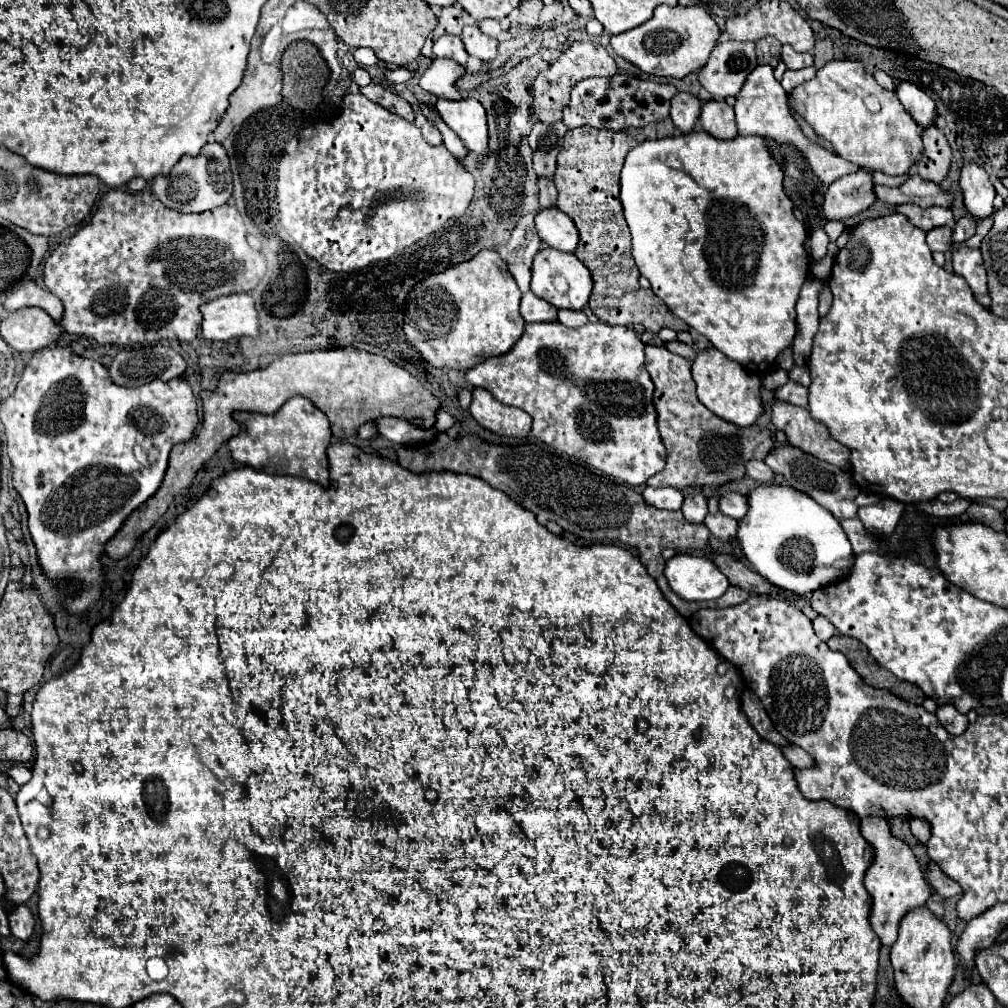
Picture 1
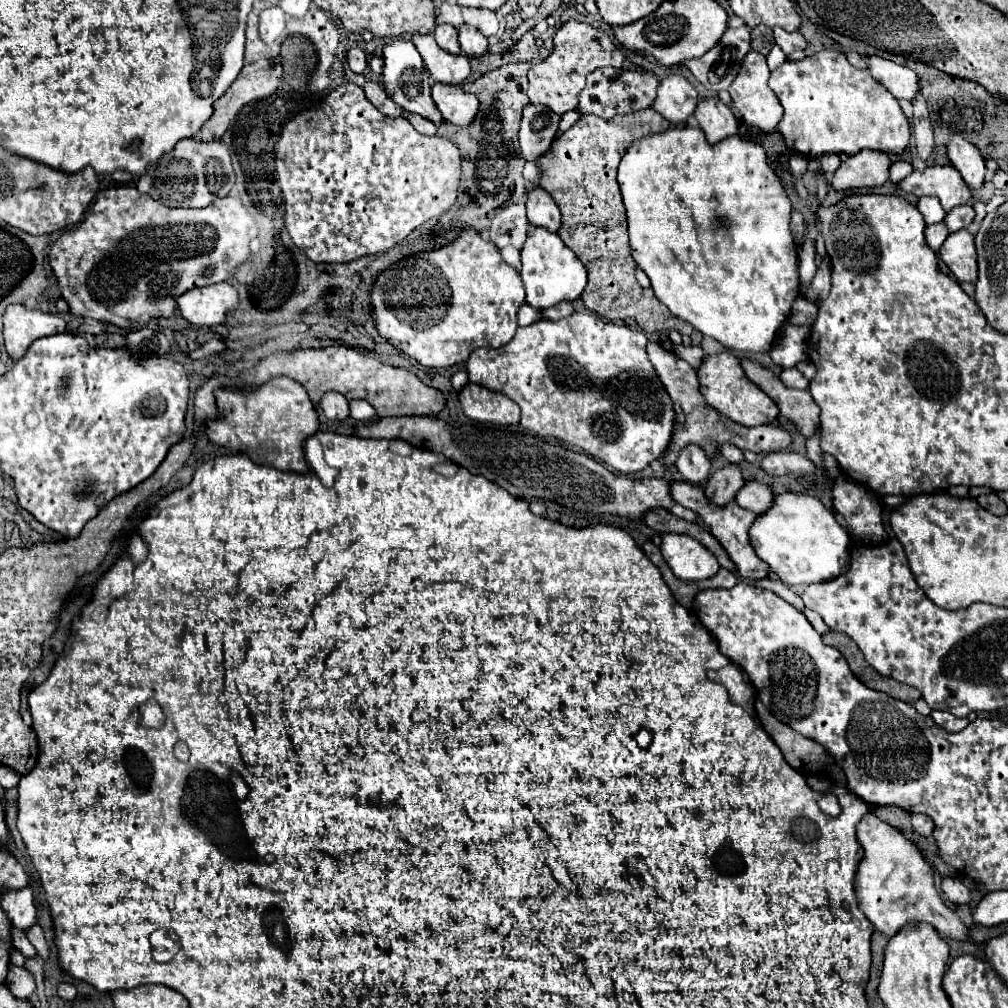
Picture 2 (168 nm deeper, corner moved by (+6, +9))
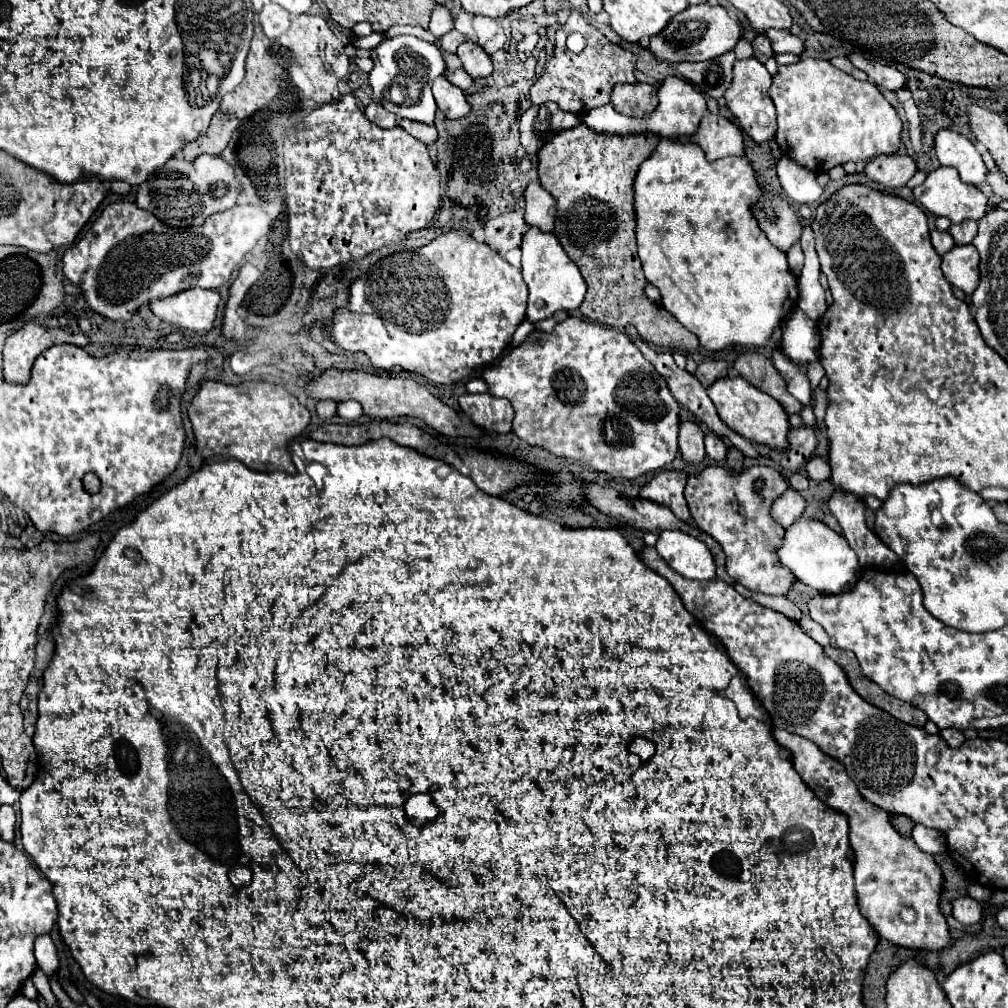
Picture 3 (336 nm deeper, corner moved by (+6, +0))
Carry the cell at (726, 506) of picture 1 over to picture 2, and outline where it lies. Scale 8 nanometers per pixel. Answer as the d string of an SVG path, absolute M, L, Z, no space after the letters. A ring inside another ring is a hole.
M747 482L739 494L735 496L737 504L741 508L753 510L755 514L763 514L767 512L773 502L775 502L775 492L767 486L767 484L759 484L759 482Z

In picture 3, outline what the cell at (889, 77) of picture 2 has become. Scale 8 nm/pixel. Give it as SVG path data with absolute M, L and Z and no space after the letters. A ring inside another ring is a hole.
M851 53L849 59L857 69L865 71L869 75L869 79L875 81L879 87L885 87L889 91L899 91L899 89L903 89L907 85L905 75L893 65L883 65L883 63L865 59L863 55L857 55L857 53Z

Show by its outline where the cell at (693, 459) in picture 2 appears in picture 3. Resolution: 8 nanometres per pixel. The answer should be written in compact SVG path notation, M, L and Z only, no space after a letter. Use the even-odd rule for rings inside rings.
M683 423L679 429L679 451L685 463L699 465L705 459L703 431L695 423Z

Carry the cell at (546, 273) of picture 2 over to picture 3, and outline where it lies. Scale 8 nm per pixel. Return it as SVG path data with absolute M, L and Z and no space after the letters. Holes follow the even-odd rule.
M531 227L521 243L523 251L523 281L529 287L529 303L527 303L527 319L531 323L549 319L557 311L573 311L581 305L585 297L585 281L577 269L577 265L563 251L553 233L543 233Z

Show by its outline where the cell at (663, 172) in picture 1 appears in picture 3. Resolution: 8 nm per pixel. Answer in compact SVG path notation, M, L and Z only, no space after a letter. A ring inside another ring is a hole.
M661 139L659 147L653 151L653 155L649 159L645 159L639 165L639 171L635 175L635 183L633 183L633 207L635 207L635 217L637 217L635 235L637 235L637 251L639 251L639 259L641 259L645 277L647 277L649 283L653 283L659 289L661 305L671 315L675 315L675 319L683 327L687 327L691 333L695 333L699 343L705 349L719 351L727 345L763 347L771 339L773 329L779 327L783 323L783 319L787 319L787 315L791 315L791 311L797 305L797 279L789 271L787 253L779 251L767 239L767 235L763 235L763 229L759 227L759 221L755 219L755 213L751 211L753 203L757 203L761 199L761 195L763 193L761 193L755 169L753 169L753 165L747 157L723 157L723 159L717 159L717 161L707 161L703 149L697 143L691 143L691 141L681 143L681 141L673 141L673 139Z

